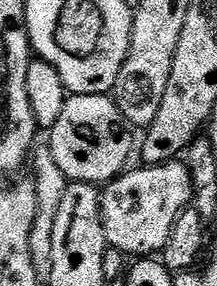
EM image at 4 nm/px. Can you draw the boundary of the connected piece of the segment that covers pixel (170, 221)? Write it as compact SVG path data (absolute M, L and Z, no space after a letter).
M180 159L165 161L163 165L139 168L129 168L103 186L100 198L102 227L106 231L106 239L111 248L122 251L132 259L148 259L164 250L166 239L170 239L170 231L174 231L174 223L178 215L182 215L182 211L193 204L192 176L187 164Z

